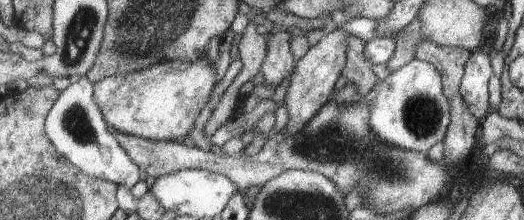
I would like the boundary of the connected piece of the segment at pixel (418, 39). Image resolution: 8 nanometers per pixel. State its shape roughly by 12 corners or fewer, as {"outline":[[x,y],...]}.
{"outline":[[417,18],[395,38],[395,55],[385,64],[389,74],[416,59],[427,40]]}

